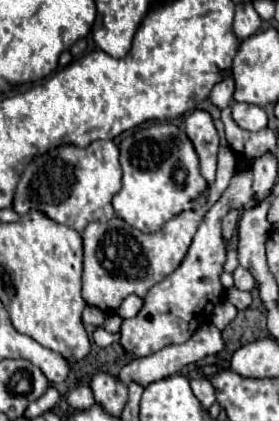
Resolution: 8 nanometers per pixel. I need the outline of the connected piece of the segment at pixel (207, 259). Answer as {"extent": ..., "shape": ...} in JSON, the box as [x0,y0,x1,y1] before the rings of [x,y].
{"extent":[121,170,253,356],"shape":[[[243,170],[233,176],[221,200],[215,206],[211,206],[203,224],[199,226],[199,232],[195,234],[187,260],[171,276],[167,276],[163,282],[155,284],[147,292],[147,296],[143,298],[143,308],[135,318],[123,320],[121,346],[127,352],[135,356],[151,356],[163,350],[165,346],[187,342],[199,330],[199,326],[211,322],[213,310],[225,300],[221,274],[227,258],[227,242],[223,238],[221,220],[231,206],[247,206],[251,196],[251,184],[253,184],[251,170]]]}

